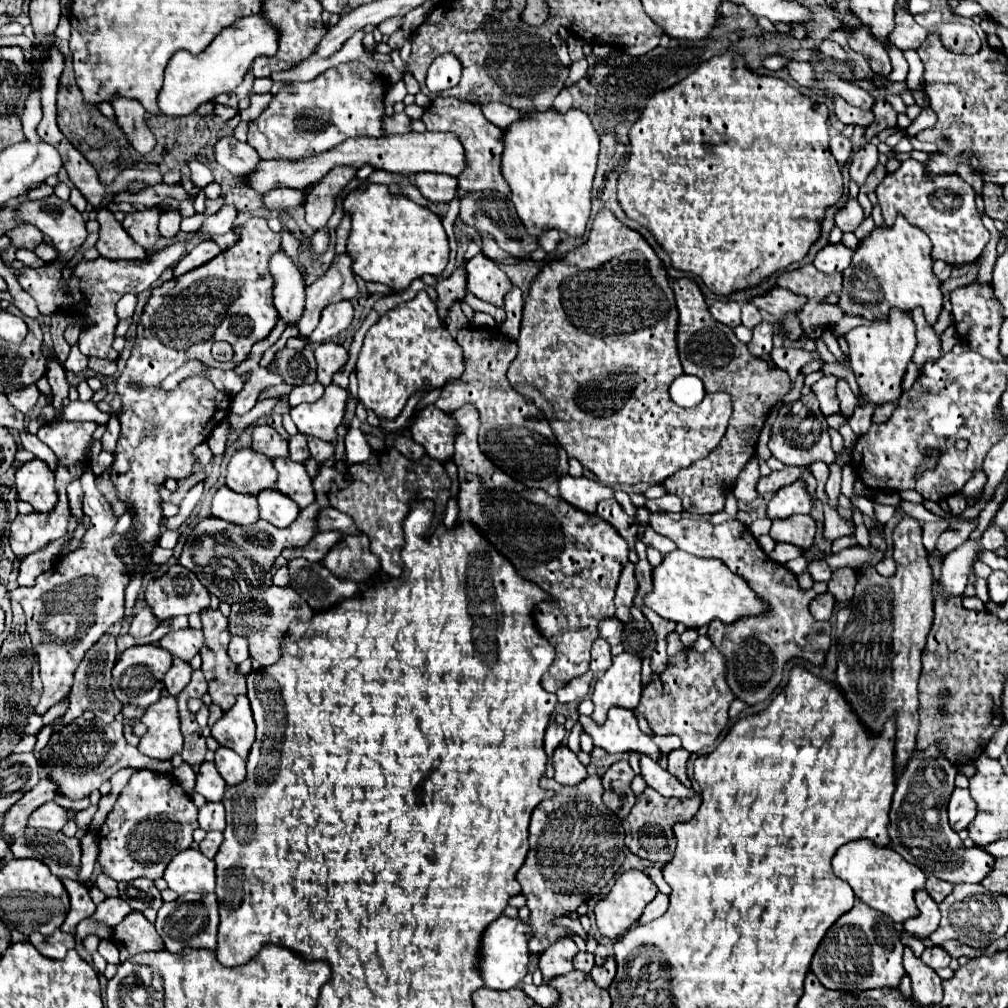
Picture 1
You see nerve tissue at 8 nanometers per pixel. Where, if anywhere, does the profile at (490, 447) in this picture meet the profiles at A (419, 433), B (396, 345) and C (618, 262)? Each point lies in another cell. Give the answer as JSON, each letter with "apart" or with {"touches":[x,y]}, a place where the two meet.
{"A":{"touches":[440,409]},"B":{"touches":[463,361]},"C":{"touches":[551,429]}}

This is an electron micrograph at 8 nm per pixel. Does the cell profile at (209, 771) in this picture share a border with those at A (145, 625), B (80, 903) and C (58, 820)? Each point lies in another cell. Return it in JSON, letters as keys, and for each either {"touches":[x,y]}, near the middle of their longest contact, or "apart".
{"A":"apart","B":"apart","C":"apart"}

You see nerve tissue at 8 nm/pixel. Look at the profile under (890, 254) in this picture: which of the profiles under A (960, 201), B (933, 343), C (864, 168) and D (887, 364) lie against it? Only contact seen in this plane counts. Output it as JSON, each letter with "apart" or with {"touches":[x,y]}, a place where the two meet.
{"A":{"touches":[914,226]},"B":{"touches":[923,315]},"C":"apart","D":{"touches":[888,314]}}

